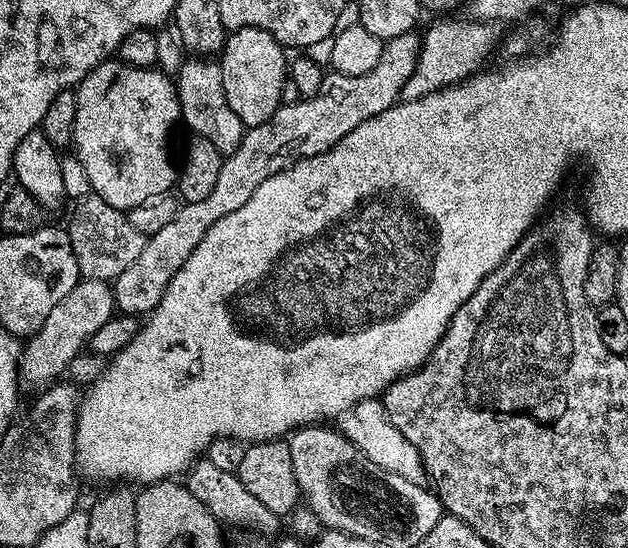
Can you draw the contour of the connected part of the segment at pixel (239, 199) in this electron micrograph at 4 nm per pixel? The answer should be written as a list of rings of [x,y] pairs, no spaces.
[[[416,30],[388,40],[382,49],[382,56],[369,73],[359,76],[326,74],[315,97],[301,99],[295,104],[281,104],[271,118],[263,121],[263,125],[248,128],[240,145],[222,158],[219,178],[215,180],[211,193],[207,193],[203,201],[182,202],[171,225],[163,225],[159,233],[148,236],[143,253],[139,253],[139,257],[135,257],[135,261],[131,261],[131,265],[127,265],[127,269],[123,269],[123,273],[112,280],[116,310],[138,317],[154,311],[171,277],[183,269],[183,261],[195,253],[195,245],[203,241],[203,233],[207,233],[207,229],[211,229],[219,217],[227,217],[227,213],[235,213],[235,209],[240,209],[247,197],[251,197],[251,193],[255,193],[255,189],[267,181],[267,177],[333,147],[340,139],[347,137],[355,125],[363,125],[363,121],[383,113],[398,102],[407,79],[415,73],[421,42],[422,36]]]

